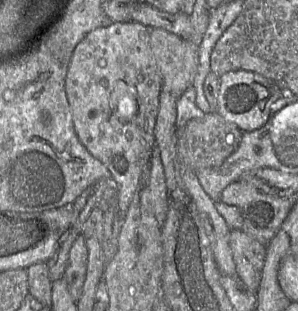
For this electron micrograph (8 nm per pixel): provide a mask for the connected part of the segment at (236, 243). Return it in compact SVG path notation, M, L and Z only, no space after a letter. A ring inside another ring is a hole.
M231 230L229 244L238 277L256 292L262 277L266 247L241 230Z

